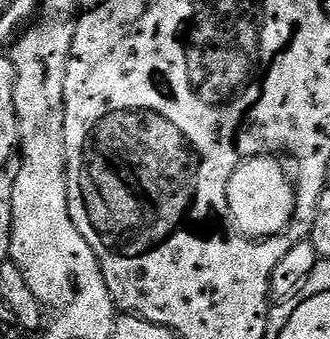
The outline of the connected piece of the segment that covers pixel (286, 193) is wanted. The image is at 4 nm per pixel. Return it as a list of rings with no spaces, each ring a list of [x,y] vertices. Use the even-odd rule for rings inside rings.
[[[255,155],[253,159],[239,163],[228,182],[231,226],[248,239],[268,239],[271,235],[281,235],[288,230],[288,222],[296,212],[293,176],[284,172],[279,161],[281,162],[279,158],[272,155]]]

